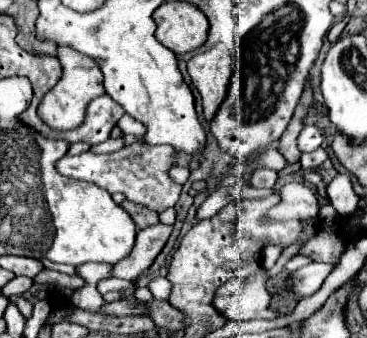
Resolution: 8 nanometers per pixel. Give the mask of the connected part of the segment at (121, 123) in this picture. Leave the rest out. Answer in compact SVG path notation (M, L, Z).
M124 114L120 120L118 120L118 128L122 130L122 134L132 134L136 136L138 140L142 140L142 132L146 132L146 128L142 128L142 124L138 124L138 120L134 120L132 116Z

